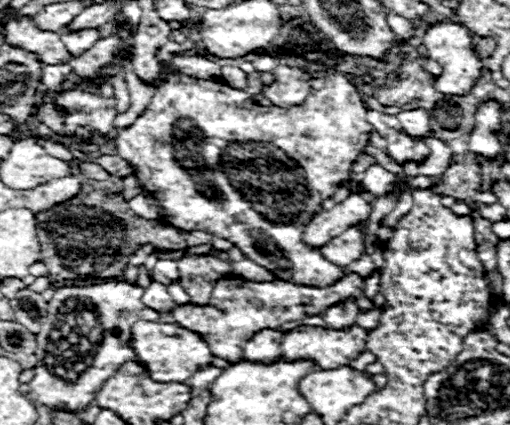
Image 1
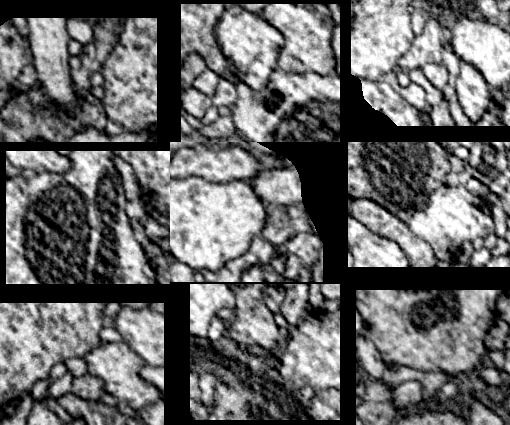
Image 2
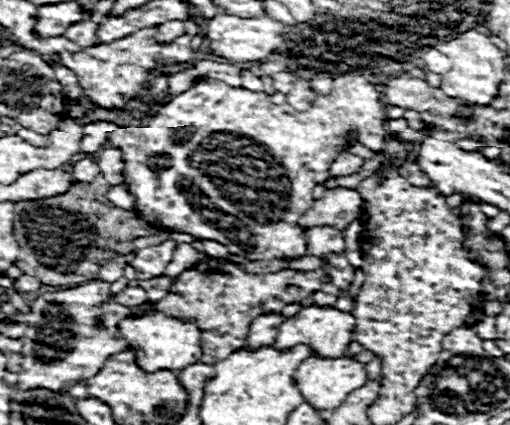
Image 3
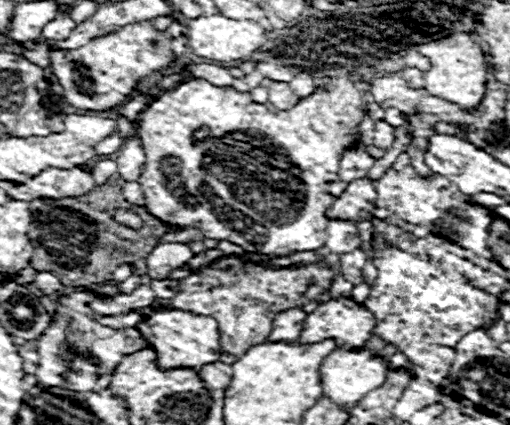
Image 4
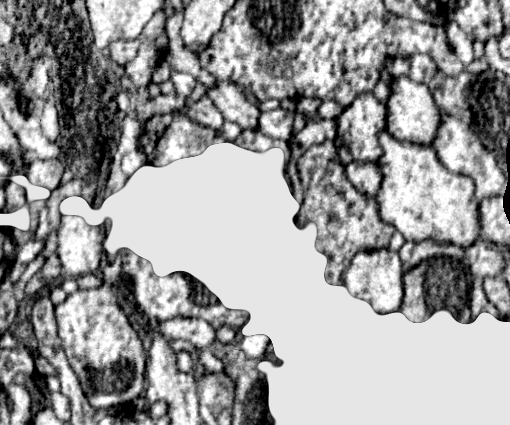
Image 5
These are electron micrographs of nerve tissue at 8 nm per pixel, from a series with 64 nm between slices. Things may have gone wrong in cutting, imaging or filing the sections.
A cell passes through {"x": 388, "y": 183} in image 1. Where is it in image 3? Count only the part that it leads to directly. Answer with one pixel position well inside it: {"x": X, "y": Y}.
{"x": 344, "y": 165}

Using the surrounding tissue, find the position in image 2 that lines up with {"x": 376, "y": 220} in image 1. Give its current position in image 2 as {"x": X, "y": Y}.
{"x": 1, "y": 419}

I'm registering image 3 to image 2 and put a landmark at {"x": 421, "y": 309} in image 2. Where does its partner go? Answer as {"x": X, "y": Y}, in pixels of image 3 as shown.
{"x": 183, "y": 137}

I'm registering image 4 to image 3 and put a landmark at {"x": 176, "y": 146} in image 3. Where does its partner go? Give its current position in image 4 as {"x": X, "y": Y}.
{"x": 192, "y": 147}

